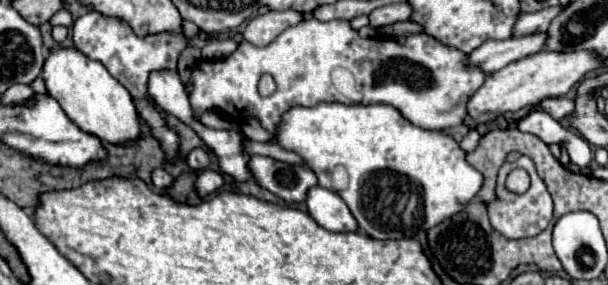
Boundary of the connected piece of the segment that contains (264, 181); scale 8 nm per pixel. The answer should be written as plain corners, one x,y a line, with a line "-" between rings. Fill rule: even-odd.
251,155
247,163
255,183
285,203
301,203
307,191
317,185
317,177
311,169
301,165
289,165
263,155

